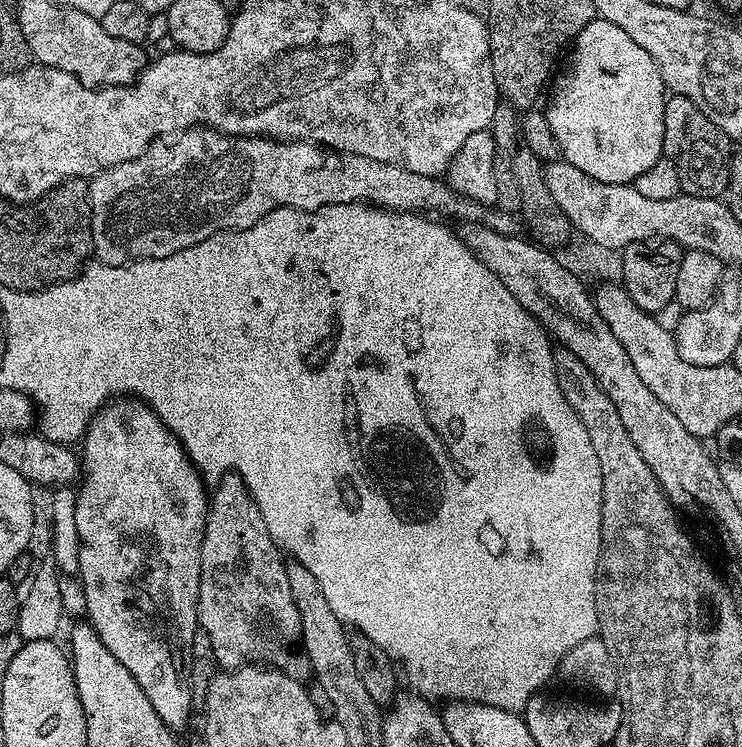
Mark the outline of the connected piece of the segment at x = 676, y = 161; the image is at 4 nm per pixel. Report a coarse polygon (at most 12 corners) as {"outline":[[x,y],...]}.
{"outline":[[690,98],[664,102],[663,159],[679,191],[719,197],[726,152]]}

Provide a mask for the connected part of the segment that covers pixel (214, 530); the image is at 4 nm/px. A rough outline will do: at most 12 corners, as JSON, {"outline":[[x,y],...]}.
{"outline":[[240,476],[210,496],[194,592],[221,669],[295,673],[285,557]]}

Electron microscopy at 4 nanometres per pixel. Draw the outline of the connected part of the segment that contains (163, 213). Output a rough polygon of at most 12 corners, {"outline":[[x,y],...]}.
{"outline":[[185,130],[91,177],[102,264],[166,260],[271,212],[517,217],[310,142]]}

